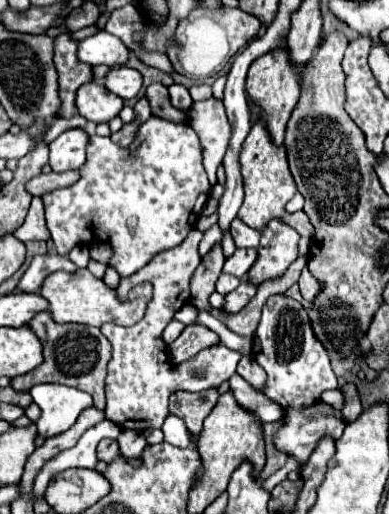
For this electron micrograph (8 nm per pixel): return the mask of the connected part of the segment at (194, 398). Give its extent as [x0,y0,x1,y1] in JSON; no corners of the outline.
[169,388,219,436]

